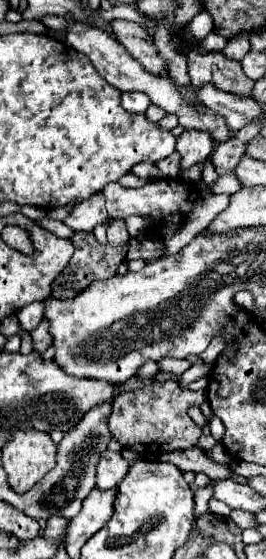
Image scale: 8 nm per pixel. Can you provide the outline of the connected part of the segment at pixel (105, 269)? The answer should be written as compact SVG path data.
M77 232L69 238L69 242L75 246L75 254L71 256L69 264L63 268L63 272L53 280L51 284L51 296L53 298L71 298L73 294L79 294L81 290L85 290L85 286L89 286L95 280L105 280L111 278L117 272L119 262L125 258L129 248L115 248L111 244L99 244L93 236L93 232Z

